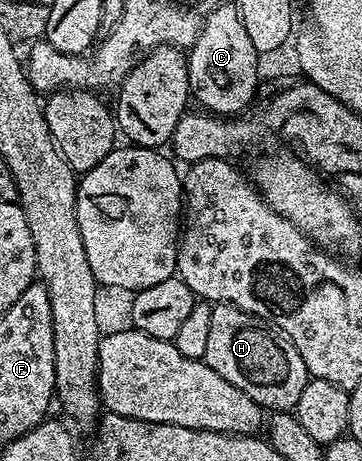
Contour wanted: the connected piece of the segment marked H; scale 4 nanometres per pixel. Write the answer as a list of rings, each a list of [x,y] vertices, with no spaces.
[[[216,303],[212,307],[213,319],[209,322],[209,342],[205,346],[203,360],[225,382],[233,382],[237,390],[245,390],[253,402],[257,402],[264,410],[291,410],[294,409],[297,398],[301,398],[301,390],[305,390],[308,382],[307,367],[305,362],[301,362],[301,354],[297,354],[297,346],[280,328],[270,324],[268,320],[263,320],[260,316],[255,316],[252,312],[241,310],[232,304]]]

